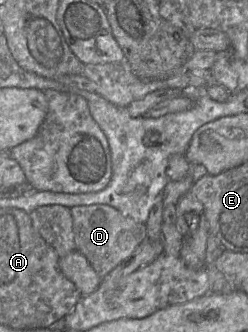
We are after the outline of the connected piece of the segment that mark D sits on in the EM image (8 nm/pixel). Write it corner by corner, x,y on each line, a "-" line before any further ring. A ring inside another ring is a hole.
107,204
81,205
71,208
73,231
77,250
82,253
99,277
104,278
112,269
126,260
147,239
145,224
123,216

